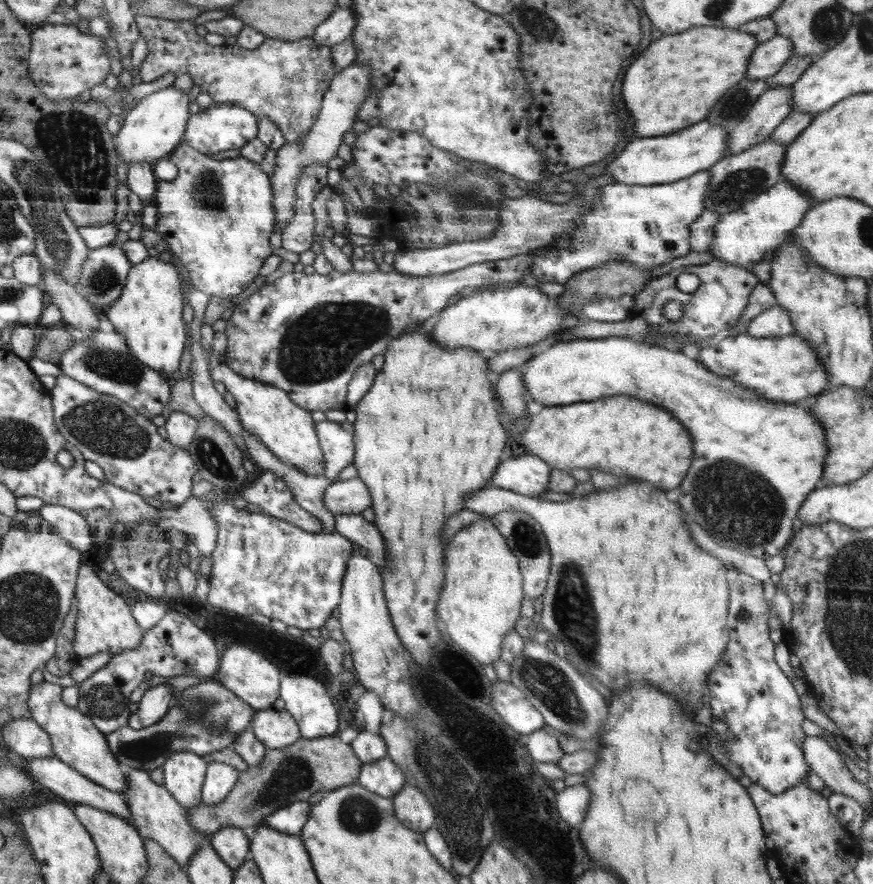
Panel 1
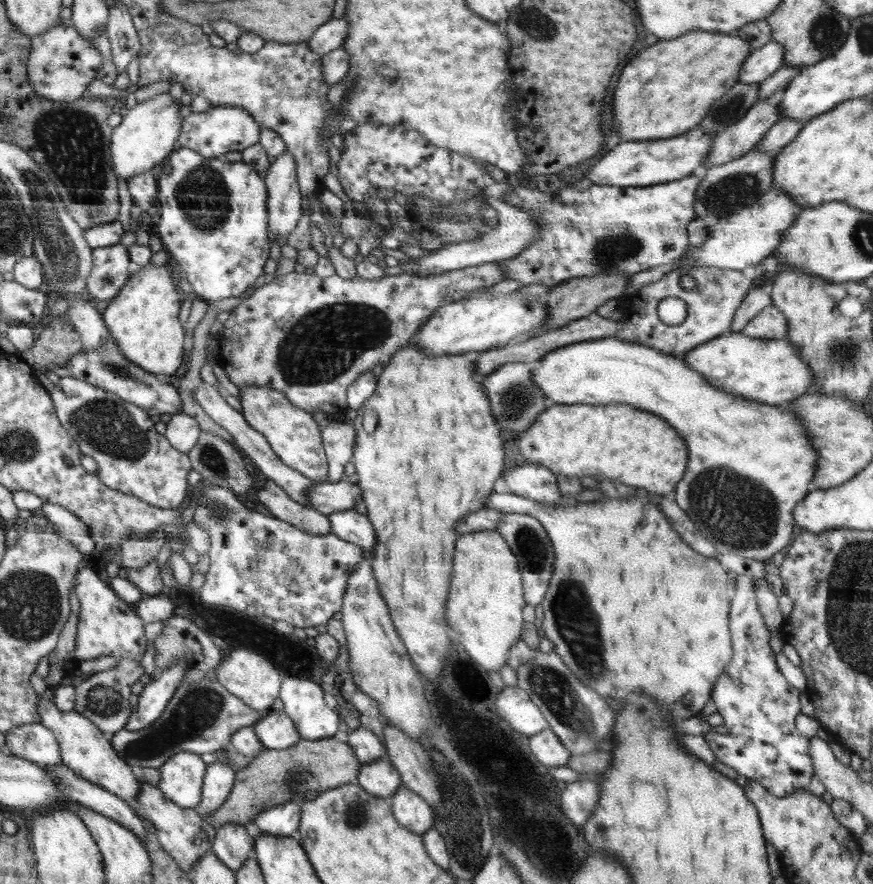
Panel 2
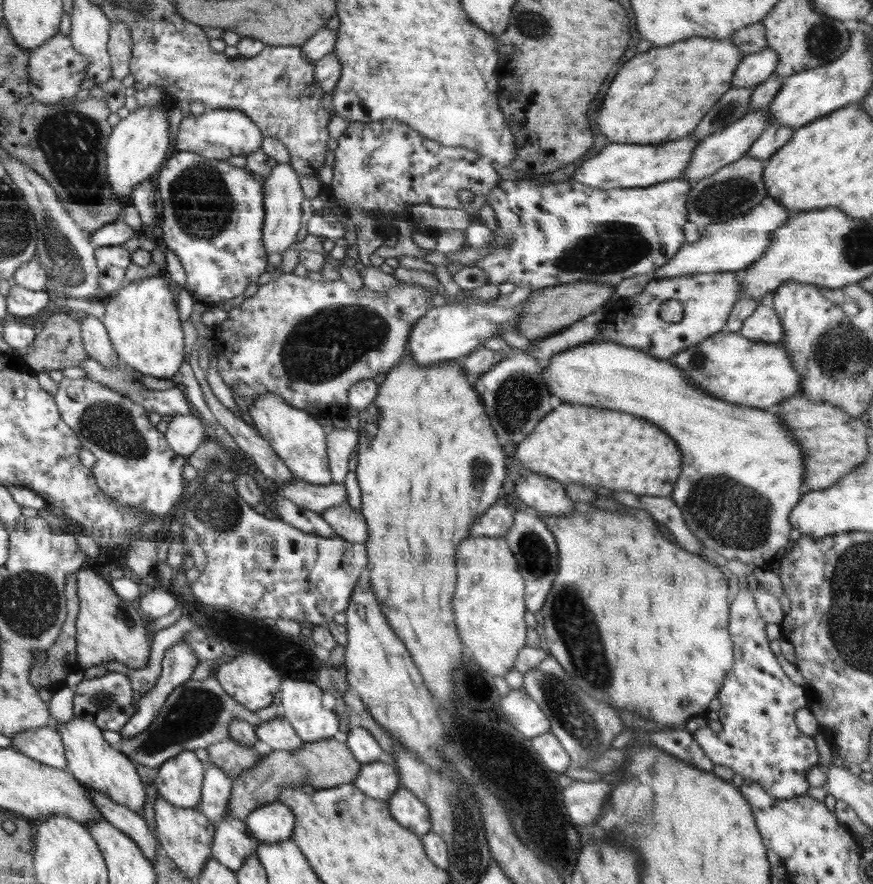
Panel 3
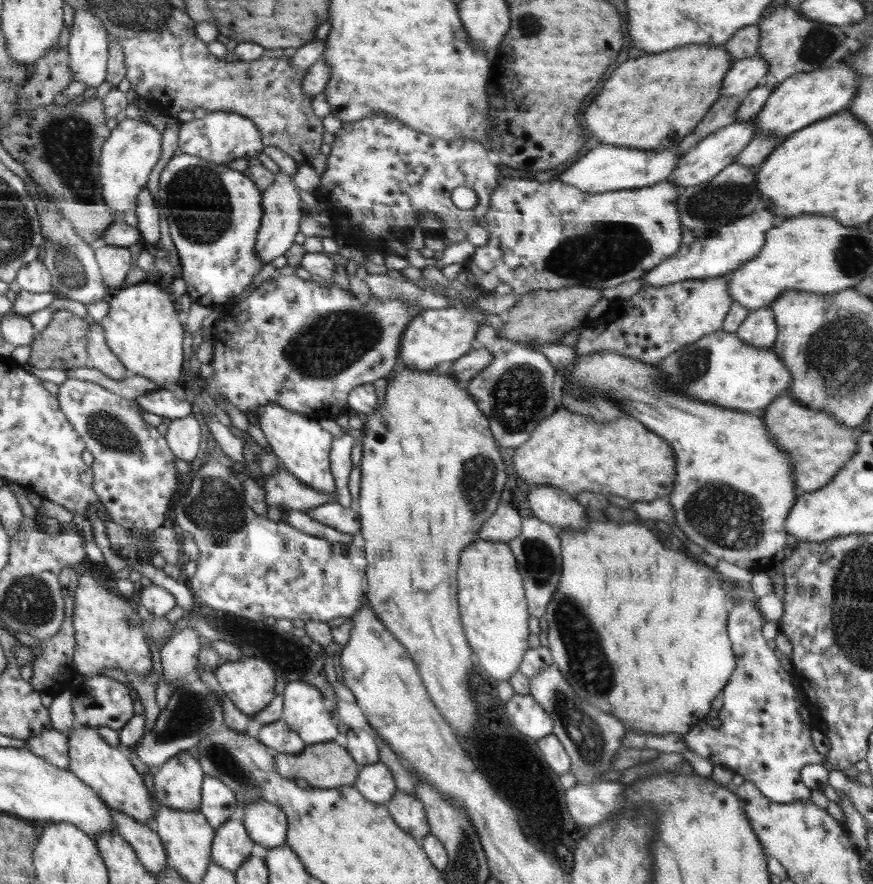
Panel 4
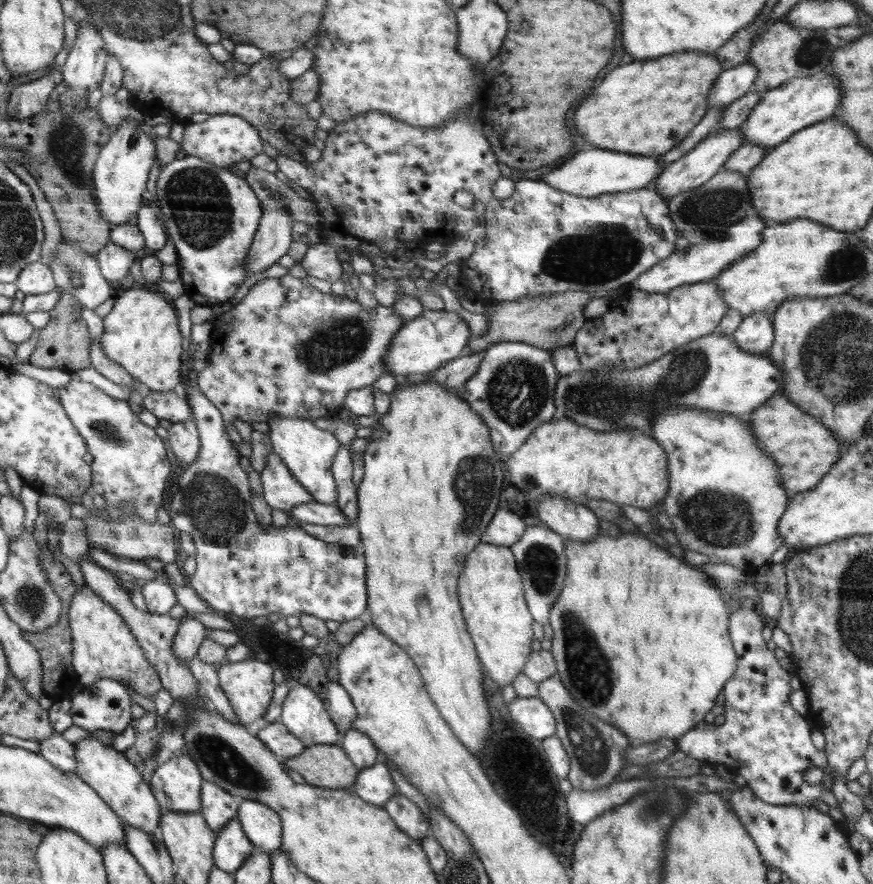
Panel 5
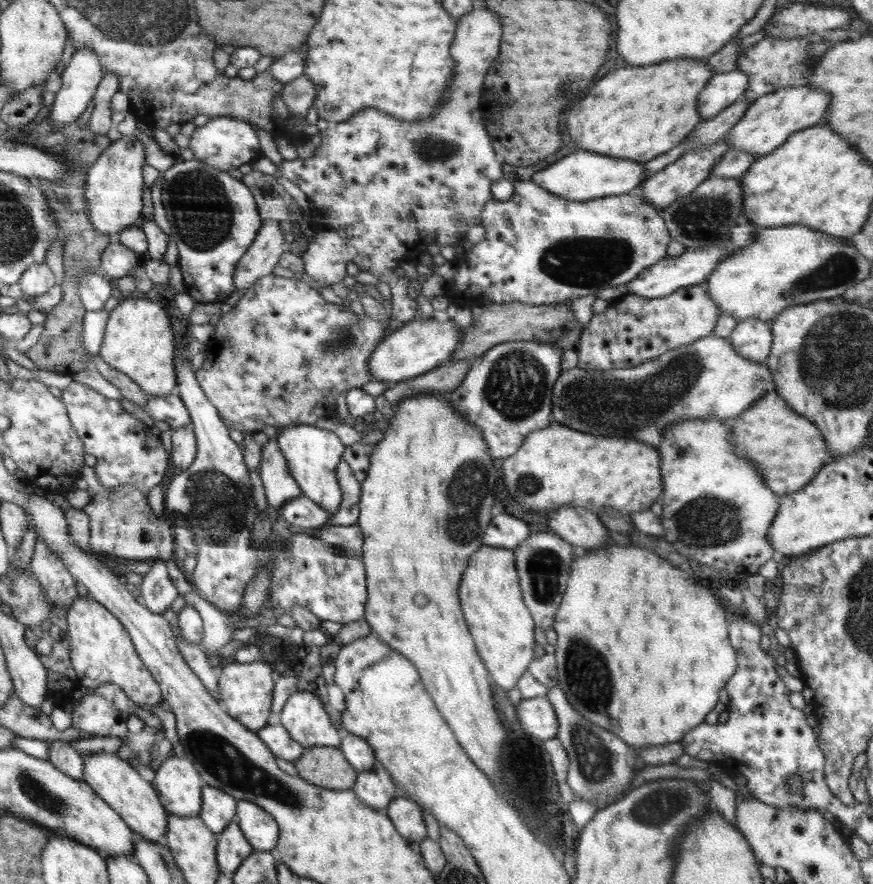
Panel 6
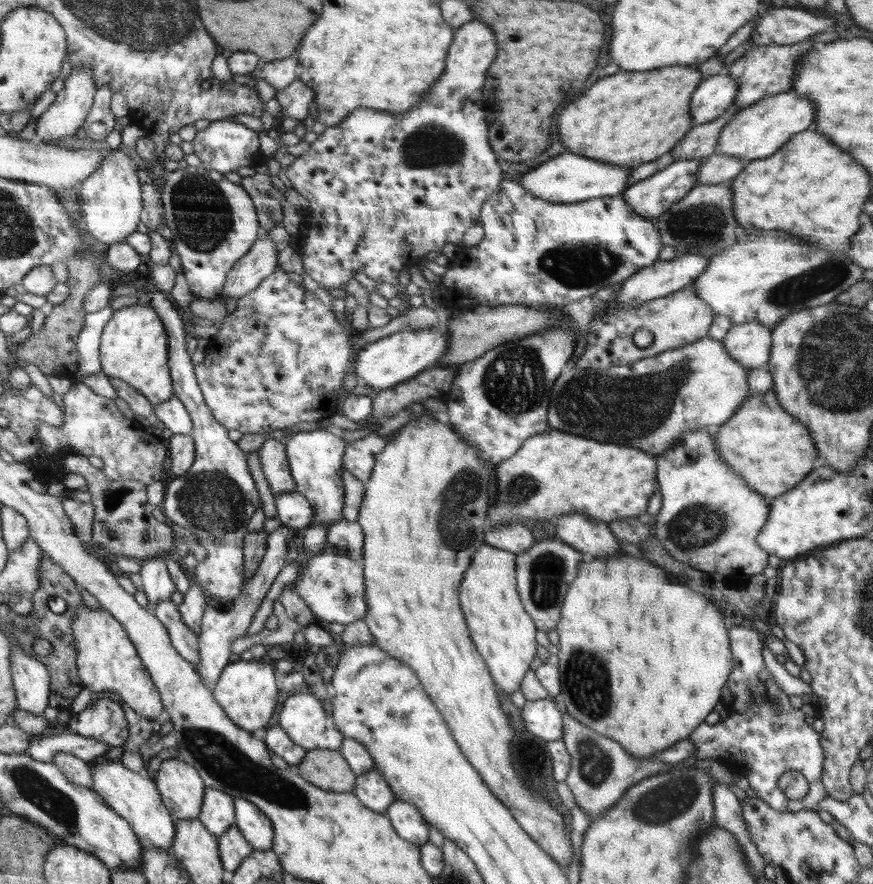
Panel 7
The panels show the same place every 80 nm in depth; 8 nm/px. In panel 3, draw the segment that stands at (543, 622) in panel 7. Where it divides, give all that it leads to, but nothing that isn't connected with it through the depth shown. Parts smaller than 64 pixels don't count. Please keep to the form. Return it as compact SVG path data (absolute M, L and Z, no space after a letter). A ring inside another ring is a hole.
M516 511L514 514L514 524L509 526L504 538L516 559L518 572L524 579L525 607L532 613L538 612L544 606L552 584L554 584L556 570L558 570L559 554L554 535L538 515Z

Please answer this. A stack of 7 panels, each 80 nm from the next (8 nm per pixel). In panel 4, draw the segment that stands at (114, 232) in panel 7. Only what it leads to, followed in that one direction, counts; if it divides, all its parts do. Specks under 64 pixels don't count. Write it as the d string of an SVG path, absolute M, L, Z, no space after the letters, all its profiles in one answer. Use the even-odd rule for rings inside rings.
M141 113L137 118L126 117L120 121L110 138L103 144L101 178L103 194L108 206L116 211L116 220L122 219L126 210L138 206L138 197L143 191L150 170L158 164L162 154L162 133L154 128Z

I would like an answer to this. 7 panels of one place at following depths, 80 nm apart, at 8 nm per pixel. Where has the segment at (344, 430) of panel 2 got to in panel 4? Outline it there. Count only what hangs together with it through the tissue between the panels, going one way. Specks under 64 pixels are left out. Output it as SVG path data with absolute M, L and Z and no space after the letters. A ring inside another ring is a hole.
M348 434L342 437L334 438L331 446L331 472L335 477L335 492L337 492L337 503L344 508L350 508L355 504L348 488L349 474L353 469L352 461L350 461L350 453L354 446L354 439Z

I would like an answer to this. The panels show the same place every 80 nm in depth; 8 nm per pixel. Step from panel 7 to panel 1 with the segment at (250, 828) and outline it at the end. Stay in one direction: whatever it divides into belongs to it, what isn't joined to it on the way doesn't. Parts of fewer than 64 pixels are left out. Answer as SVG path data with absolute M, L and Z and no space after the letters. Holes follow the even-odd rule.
M308 801L291 802L290 806L272 812L262 824L278 832L299 835L302 827L307 823L311 806Z

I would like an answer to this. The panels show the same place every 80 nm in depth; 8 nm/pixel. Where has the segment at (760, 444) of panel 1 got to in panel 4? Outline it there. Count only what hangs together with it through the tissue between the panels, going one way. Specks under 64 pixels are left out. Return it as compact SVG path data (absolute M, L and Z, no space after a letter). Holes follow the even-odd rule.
M597 350L584 356L576 354L576 365L570 371L570 375L564 383L576 383L583 389L589 389L590 395L592 390L606 396L606 400L617 404L628 416L639 420L645 428L655 432L664 440L668 441L672 452L674 453L675 462L675 479L673 482L672 492L669 494L670 504L674 508L674 520L678 524L678 528L686 534L686 538L694 544L698 544L700 548L704 548L705 552L712 554L714 558L718 558L719 562L731 562L740 568L746 568L750 572L762 572L774 561L774 555L781 553L785 548L786 540L788 540L787 532L784 530L784 523L788 513L794 506L798 496L795 495L795 480L793 480L793 466L787 452L783 448L775 445L775 440L767 433L766 423L762 415L752 412L742 412L740 410L732 410L731 408L722 408L718 404L710 404L708 402L700 402L699 400L690 400L687 396L682 396L679 392L673 392L671 388L667 388L665 378L661 374L661 370L655 364L648 362L640 362L631 356L624 356L613 350Z

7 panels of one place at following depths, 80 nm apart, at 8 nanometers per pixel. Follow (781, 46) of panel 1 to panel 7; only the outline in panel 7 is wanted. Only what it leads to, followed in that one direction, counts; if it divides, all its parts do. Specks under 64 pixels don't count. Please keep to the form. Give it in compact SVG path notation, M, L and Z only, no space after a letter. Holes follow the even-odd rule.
M728 74L702 80L691 98L693 126L716 120L735 102L737 82Z

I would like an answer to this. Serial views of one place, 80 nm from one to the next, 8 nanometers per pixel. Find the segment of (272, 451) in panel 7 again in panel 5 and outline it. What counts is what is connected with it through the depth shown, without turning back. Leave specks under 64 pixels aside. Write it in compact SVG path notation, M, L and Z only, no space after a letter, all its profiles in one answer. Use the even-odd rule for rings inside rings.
M274 451L267 456L261 471L261 482L263 499L273 509L288 512L294 505L314 501L313 496L298 482Z

